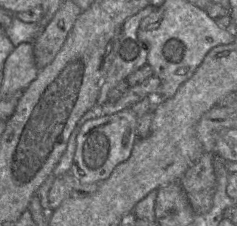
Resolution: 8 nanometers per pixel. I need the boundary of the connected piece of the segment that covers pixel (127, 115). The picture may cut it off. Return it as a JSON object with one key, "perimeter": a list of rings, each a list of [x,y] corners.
{"perimeter":[[[131,108],[88,120],[82,126],[77,136],[76,151],[70,173],[83,184],[101,183],[107,179],[118,164],[126,161],[130,157],[133,146],[138,138],[137,125],[138,117]]]}

